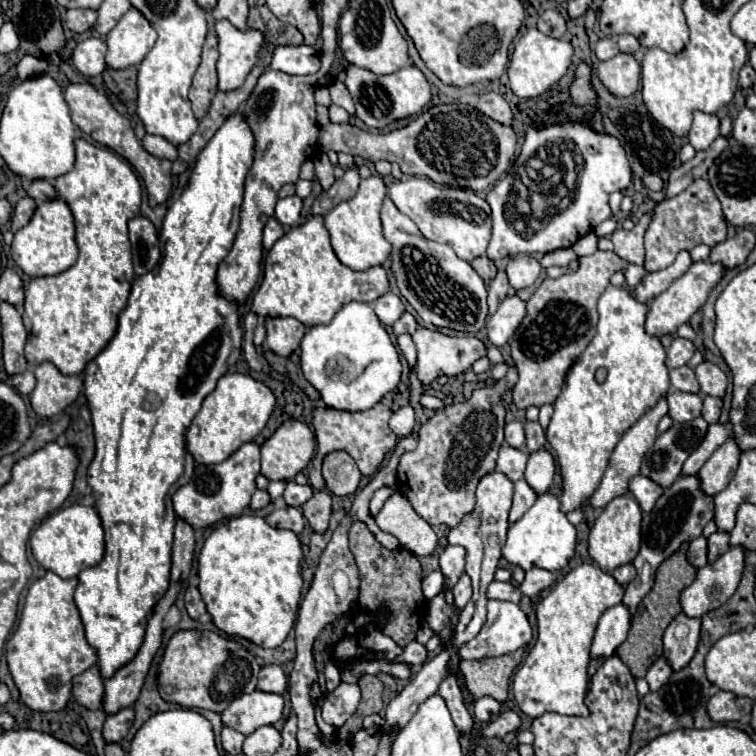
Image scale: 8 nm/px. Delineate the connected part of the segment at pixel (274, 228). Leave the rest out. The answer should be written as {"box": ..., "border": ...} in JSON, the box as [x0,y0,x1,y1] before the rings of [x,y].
{"box":[262,217,284,249],"border":[[[270,217],[264,227],[264,243],[262,243],[264,249],[270,249],[282,235],[284,235],[284,227],[274,217]]]}

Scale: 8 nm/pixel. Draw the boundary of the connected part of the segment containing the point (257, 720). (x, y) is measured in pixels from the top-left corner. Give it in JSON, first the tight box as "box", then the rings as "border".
{"box":[222,691,284,735],"border":[[[254,691],[234,699],[222,713],[222,723],[242,735],[254,733],[262,725],[274,725],[284,711],[284,699],[276,693]]]}

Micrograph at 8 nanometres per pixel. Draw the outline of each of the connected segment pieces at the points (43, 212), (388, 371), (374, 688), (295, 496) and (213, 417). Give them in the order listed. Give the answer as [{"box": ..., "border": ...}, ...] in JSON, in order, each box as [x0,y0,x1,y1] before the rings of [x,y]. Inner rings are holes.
[{"box":[10,199,78,277],"border":[[[62,199],[40,203],[30,223],[14,233],[10,255],[28,277],[50,277],[72,267],[78,259],[78,245],[76,245],[74,217],[68,205]]]},{"box":[300,303,402,411],"border":[[[348,303],[330,325],[310,327],[300,345],[300,361],[306,381],[320,391],[324,403],[344,411],[372,409],[386,393],[396,389],[402,375],[398,349],[368,303]]]},{"box":[356,675,384,719],"border":[[[364,675],[364,677],[360,677],[358,685],[362,689],[362,701],[358,705],[356,715],[360,715],[360,719],[362,719],[366,715],[380,713],[380,709],[382,709],[382,691],[384,691],[382,681],[376,675]]]},{"box":[284,481,312,507],"border":[[[288,481],[288,483],[286,483],[284,501],[286,501],[290,507],[300,507],[300,505],[304,505],[310,497],[312,497],[310,485],[298,485],[298,483],[294,483],[294,481]]]},{"box":[186,373,276,465],"border":[[[226,373],[216,389],[202,401],[200,411],[186,433],[188,451],[198,465],[222,463],[230,453],[238,451],[246,441],[252,441],[266,427],[274,403],[276,399],[264,383],[242,373]]]}]

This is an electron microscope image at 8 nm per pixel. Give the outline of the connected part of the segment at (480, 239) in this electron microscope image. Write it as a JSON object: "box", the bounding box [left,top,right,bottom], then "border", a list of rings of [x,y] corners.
{"box":[388,177,492,261],"border":[[[408,177],[396,181],[396,185],[388,187],[388,195],[394,205],[408,215],[426,239],[446,243],[454,249],[454,253],[464,261],[474,261],[486,253],[492,219],[490,219],[490,205],[478,197],[470,189],[452,189],[452,187],[438,187],[428,179],[422,177]]]}

